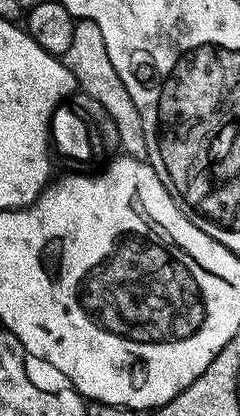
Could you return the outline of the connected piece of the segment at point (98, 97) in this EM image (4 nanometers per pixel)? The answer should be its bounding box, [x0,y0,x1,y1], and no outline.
[63,21,147,158]

